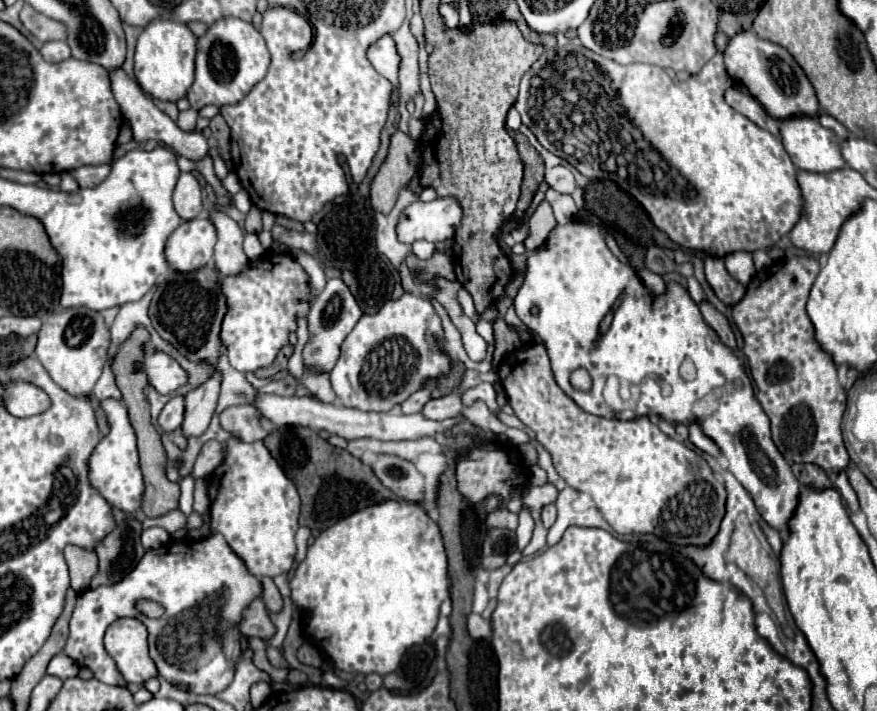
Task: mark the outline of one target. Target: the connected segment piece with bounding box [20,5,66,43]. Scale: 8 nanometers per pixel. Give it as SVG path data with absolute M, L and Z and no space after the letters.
M24 5L20 19L24 23L24 27L36 35L42 43L52 41L52 39L66 39L66 25L60 21L54 21L42 13L38 13L34 7Z

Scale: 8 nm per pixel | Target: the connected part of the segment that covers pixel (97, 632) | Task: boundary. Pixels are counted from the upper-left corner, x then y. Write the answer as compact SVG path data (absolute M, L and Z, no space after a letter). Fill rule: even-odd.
M212 533L204 541L172 541L160 549L150 549L142 557L142 561L136 565L136 569L126 575L126 579L114 583L114 585L102 585L98 589L88 589L78 595L78 603L74 609L74 615L70 619L70 637L64 647L64 653L74 659L78 665L88 667L94 677L106 685L126 686L127 683L118 672L112 657L106 653L102 637L110 623L114 623L120 617L136 617L148 627L148 641L150 641L150 655L154 657L154 663L158 667L158 673L178 687L184 687L192 693L210 693L216 695L224 691L232 679L238 665L238 659L242 655L240 639L242 633L238 629L242 621L242 611L262 595L262 583L258 577L254 577L244 561L230 549L226 539L220 533ZM138 599L156 601L164 607L164 615L158 619L148 619L136 609Z

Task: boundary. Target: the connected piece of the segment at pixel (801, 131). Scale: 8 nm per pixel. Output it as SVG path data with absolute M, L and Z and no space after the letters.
M790 117L780 121L780 137L782 143L792 159L792 163L802 171L814 171L814 173L828 173L842 169L846 165L842 157L842 141L832 131L818 123L816 117Z

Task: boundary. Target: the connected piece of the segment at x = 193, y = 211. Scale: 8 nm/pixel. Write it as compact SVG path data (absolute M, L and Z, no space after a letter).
M182 173L176 189L174 189L174 207L176 213L188 221L194 219L198 215L202 215L204 207L202 207L202 189L196 181L196 177L192 173Z

